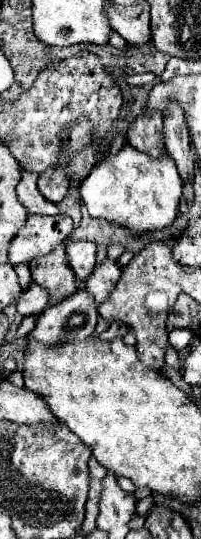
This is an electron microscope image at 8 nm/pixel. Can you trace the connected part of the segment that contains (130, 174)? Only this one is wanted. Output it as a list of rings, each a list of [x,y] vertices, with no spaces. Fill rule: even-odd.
[[[125,143],[117,153],[107,151],[105,157],[91,167],[91,173],[83,179],[79,193],[91,217],[125,225],[135,233],[145,233],[173,223],[181,199],[181,185],[183,179],[169,153],[151,157]]]

